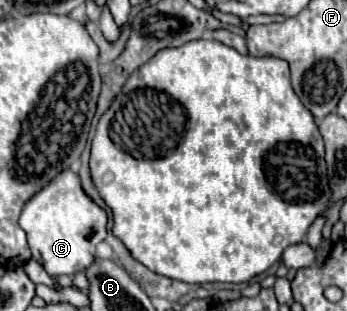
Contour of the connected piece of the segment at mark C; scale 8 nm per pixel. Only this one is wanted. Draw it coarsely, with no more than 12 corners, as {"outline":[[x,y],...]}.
{"outline":[[62,170],[22,208],[32,258],[56,278],[94,262],[106,212]]}

